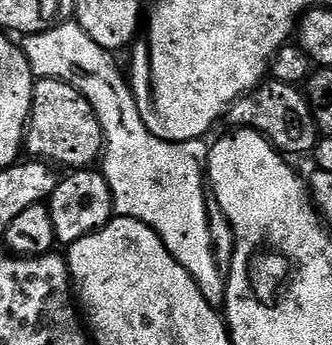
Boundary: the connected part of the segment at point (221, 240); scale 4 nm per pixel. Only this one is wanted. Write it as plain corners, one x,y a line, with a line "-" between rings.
71,19
65,25
57,25
43,33
29,34
21,42
21,47
35,78
47,77
68,83
76,91
80,91
80,95
84,95
84,99
88,99
88,103
93,107
104,138
104,156
100,161
100,169
106,174
108,187
112,187
115,214
119,217
131,217
152,227
152,231
160,235
164,247
168,247
170,254
186,268
188,275
196,279
204,299
208,299
212,306
225,306
226,279
234,254
234,232
226,222
222,210
212,207
211,198
208,196
207,142
199,139
179,143
152,135
152,131
148,131
144,123
142,112
138,110
138,101
134,98
127,74
123,70
121,73
114,62
115,54
93,41
92,35
88,35
88,31
84,31
84,27
80,27
77,20

